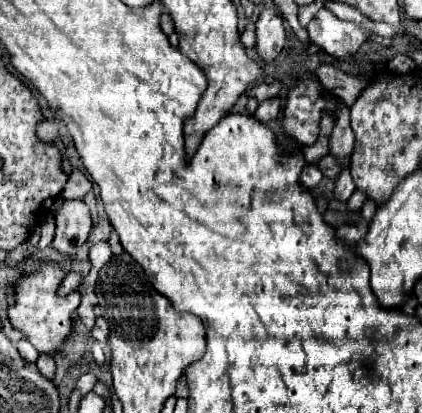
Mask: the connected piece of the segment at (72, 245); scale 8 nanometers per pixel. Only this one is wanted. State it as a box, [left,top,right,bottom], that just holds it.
[52,200,92,256]

